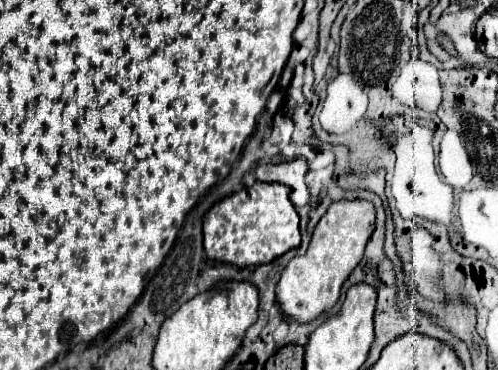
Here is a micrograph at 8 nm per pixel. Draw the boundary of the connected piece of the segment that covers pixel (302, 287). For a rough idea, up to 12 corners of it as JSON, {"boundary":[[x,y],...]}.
{"boundary":[[336,201],[304,257],[286,265],[276,303],[308,323],[336,305],[364,255],[370,201]]}

